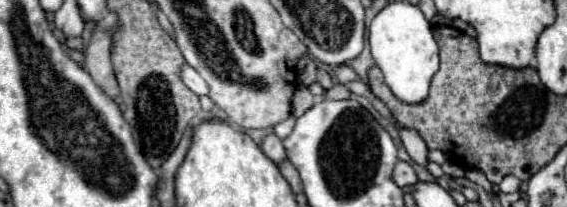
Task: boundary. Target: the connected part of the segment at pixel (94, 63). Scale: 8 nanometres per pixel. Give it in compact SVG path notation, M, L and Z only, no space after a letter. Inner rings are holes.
M96 31L92 35L92 41L86 49L86 71L110 99L116 99L120 91L116 85L116 77L112 73L110 43L112 43L112 35L106 31Z

